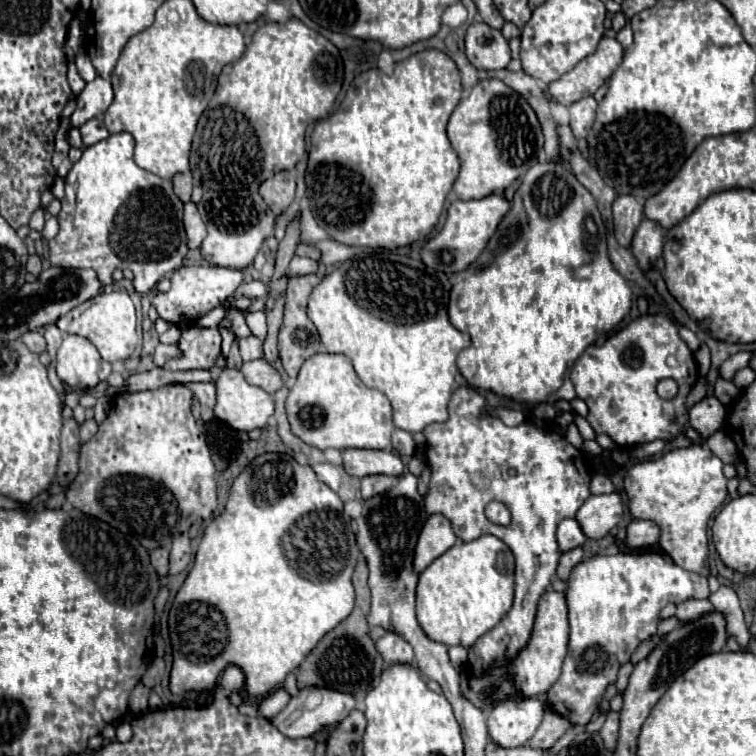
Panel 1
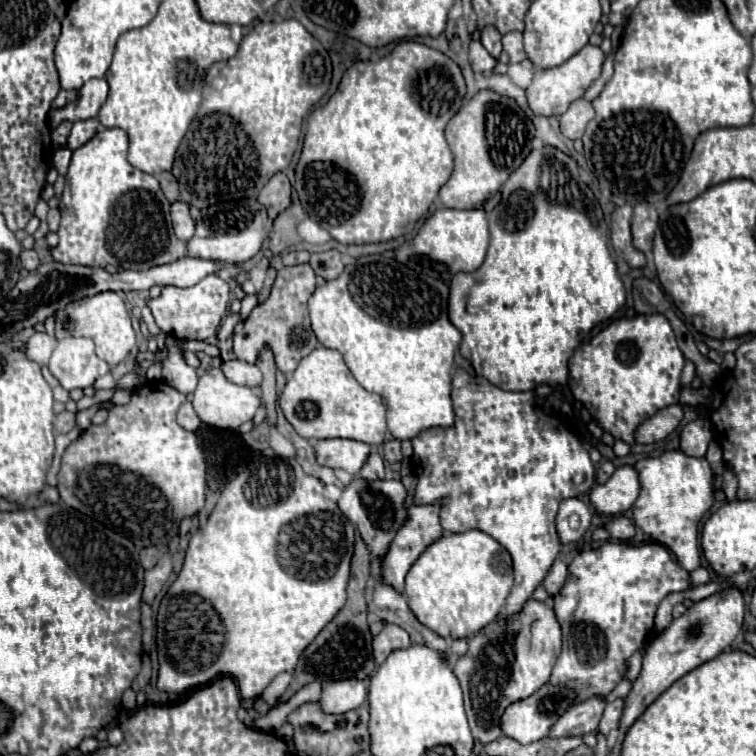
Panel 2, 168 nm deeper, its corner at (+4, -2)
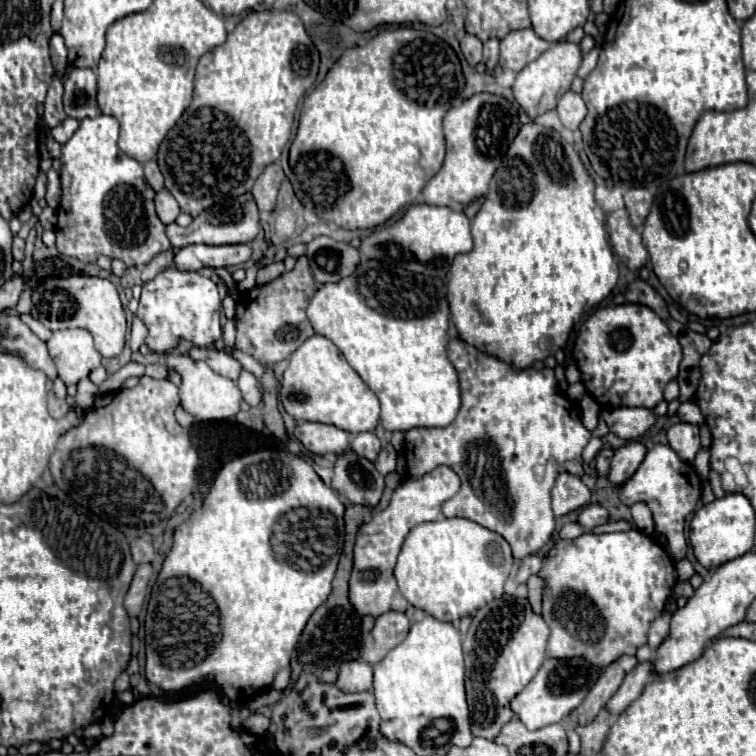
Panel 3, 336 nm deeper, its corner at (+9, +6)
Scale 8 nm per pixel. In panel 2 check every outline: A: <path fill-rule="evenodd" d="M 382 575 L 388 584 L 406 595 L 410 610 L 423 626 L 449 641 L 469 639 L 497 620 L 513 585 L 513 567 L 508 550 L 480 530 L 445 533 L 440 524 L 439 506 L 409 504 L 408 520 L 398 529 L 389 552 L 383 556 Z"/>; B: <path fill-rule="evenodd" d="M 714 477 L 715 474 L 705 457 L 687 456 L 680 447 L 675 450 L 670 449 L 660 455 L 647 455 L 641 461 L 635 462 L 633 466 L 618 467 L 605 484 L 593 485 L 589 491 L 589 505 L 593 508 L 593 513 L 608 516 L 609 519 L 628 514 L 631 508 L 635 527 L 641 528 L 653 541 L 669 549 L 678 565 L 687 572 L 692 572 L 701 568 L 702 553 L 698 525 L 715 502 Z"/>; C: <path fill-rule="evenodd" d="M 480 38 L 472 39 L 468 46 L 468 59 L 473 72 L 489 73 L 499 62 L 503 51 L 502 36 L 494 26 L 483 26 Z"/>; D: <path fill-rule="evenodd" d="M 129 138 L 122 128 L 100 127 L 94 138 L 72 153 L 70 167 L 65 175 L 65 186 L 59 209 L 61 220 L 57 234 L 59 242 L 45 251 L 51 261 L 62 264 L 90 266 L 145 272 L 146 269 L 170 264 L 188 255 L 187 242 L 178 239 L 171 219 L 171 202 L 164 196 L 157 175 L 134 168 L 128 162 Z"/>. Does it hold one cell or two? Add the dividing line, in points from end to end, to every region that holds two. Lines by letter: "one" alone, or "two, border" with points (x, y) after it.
A: two, border (444, 532), (411, 564), (404, 576), (403, 591)
B: two, border (632, 467), (635, 469), (639, 484), (639, 491), (632, 507)
C: two, border (478, 39), (483, 47), (497, 59)
D: one

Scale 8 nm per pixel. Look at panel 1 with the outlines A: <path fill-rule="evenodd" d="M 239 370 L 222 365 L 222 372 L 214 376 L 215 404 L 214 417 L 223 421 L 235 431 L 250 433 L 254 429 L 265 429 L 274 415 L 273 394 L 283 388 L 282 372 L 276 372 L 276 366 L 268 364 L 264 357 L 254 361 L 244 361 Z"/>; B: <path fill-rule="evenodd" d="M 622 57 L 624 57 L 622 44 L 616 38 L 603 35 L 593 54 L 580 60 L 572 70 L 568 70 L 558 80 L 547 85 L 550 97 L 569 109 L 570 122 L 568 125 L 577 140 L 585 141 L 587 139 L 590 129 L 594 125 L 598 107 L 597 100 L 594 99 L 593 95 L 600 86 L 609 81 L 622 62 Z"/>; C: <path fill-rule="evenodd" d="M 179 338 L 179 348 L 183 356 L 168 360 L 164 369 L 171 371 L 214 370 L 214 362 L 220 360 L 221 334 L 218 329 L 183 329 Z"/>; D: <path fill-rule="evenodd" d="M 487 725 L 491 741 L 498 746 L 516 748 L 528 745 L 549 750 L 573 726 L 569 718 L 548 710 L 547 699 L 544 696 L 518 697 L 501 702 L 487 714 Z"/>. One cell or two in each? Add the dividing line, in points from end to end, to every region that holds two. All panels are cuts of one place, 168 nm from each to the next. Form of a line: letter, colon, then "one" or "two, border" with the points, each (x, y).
A: two, border (239, 369), (242, 376), (249, 383), (261, 387), (272, 395)
B: two, border (592, 95), (588, 94), (579, 98), (568, 108)
C: one
D: two, border (548, 710), (537, 727), (527, 744)

